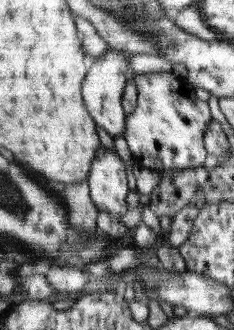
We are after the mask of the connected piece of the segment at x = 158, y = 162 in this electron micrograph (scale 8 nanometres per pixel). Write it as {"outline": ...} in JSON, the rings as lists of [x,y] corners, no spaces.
{"outline":[[[157,71],[135,75],[138,99],[133,112],[127,114],[124,138],[138,167],[160,173],[169,168],[189,169],[201,167],[207,156],[203,146],[205,126],[211,122],[207,102],[197,100],[189,84],[173,76],[173,71]]]}

